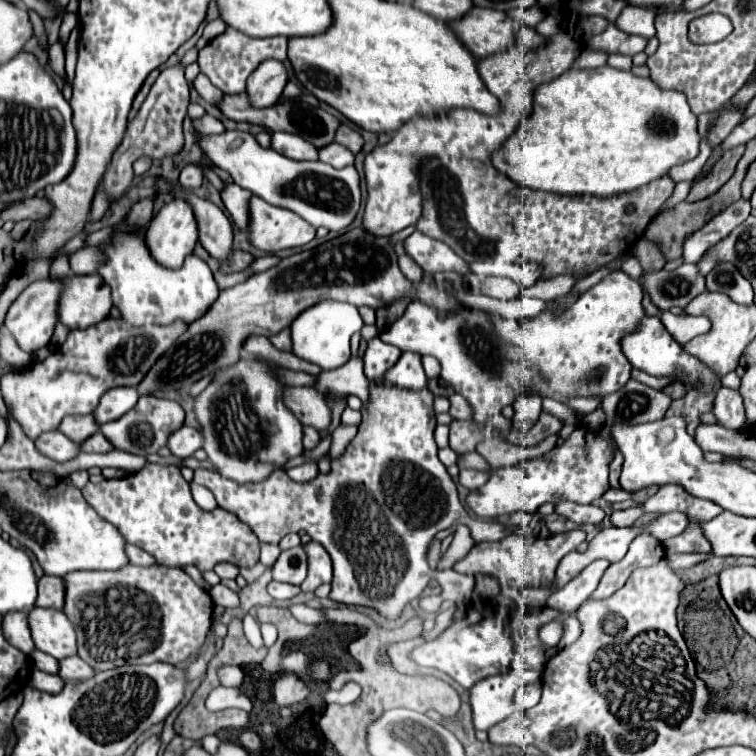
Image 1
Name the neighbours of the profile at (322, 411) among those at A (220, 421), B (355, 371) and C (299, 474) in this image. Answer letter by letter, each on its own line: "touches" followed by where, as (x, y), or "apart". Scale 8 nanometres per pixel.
A: touches (290, 408)
B: touches (320, 389)
C: apart

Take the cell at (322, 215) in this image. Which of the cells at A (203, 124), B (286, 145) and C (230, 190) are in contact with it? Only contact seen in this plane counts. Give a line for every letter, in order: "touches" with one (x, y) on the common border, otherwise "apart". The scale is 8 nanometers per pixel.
A: touches (210, 135)
B: touches (292, 158)
C: touches (242, 187)

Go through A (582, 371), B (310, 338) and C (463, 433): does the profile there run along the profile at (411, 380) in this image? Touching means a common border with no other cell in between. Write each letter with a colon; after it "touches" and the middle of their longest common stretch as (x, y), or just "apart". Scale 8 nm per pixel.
A: touches (412, 352)
B: apart
C: apart

